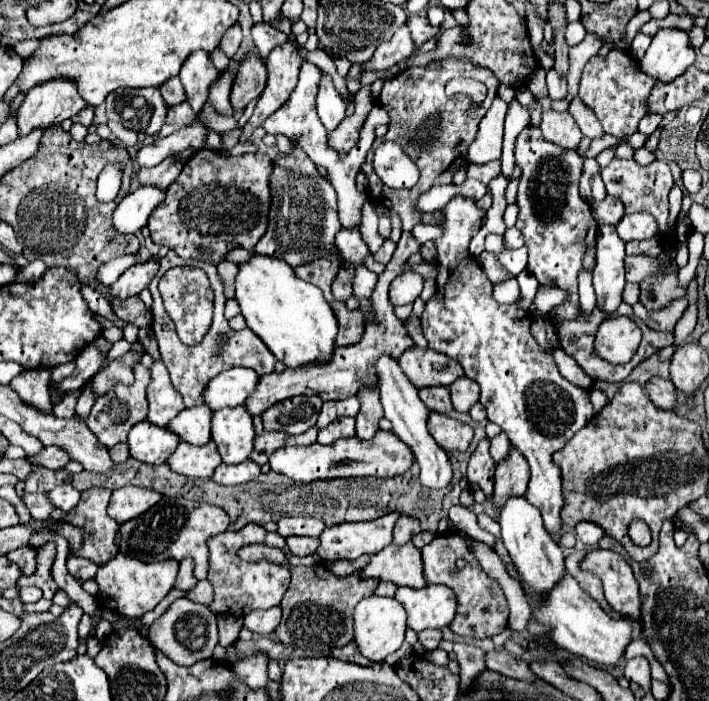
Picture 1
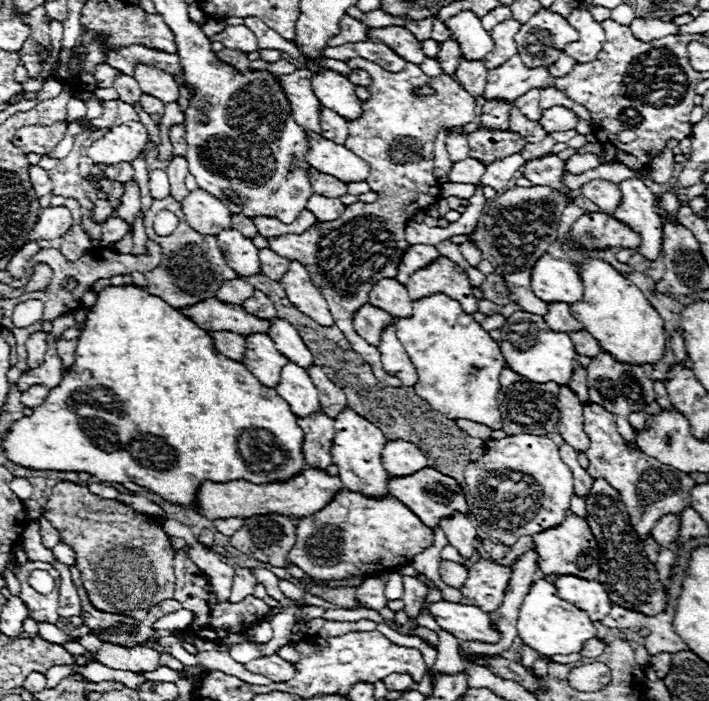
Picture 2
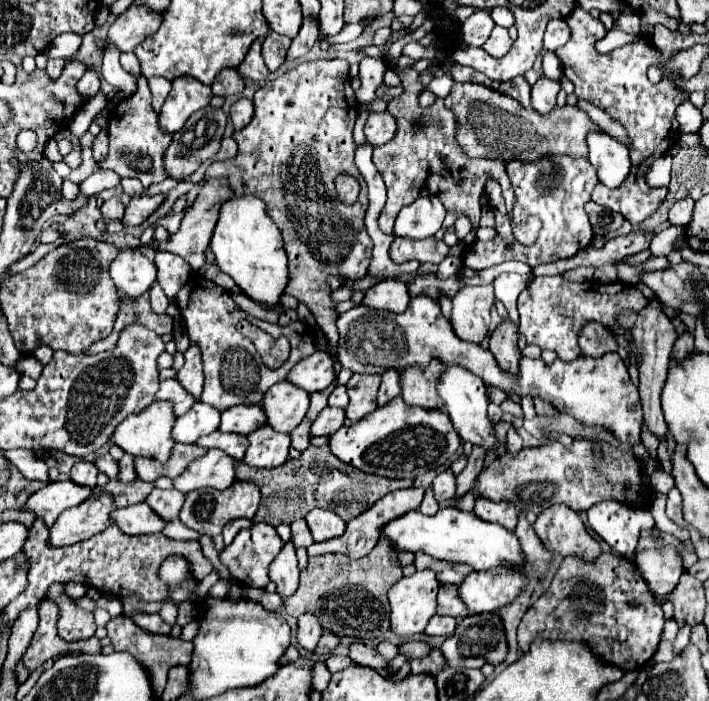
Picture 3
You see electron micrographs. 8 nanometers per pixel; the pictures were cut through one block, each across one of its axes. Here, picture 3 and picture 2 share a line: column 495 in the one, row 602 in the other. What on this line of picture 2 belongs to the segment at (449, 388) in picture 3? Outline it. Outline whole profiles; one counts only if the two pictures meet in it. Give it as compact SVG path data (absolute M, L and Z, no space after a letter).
M430 602L422 604L422 608L432 612L440 628L454 634L458 640L496 642L500 638L500 634L492 630L488 614L478 610L476 606L454 604L454 602Z

